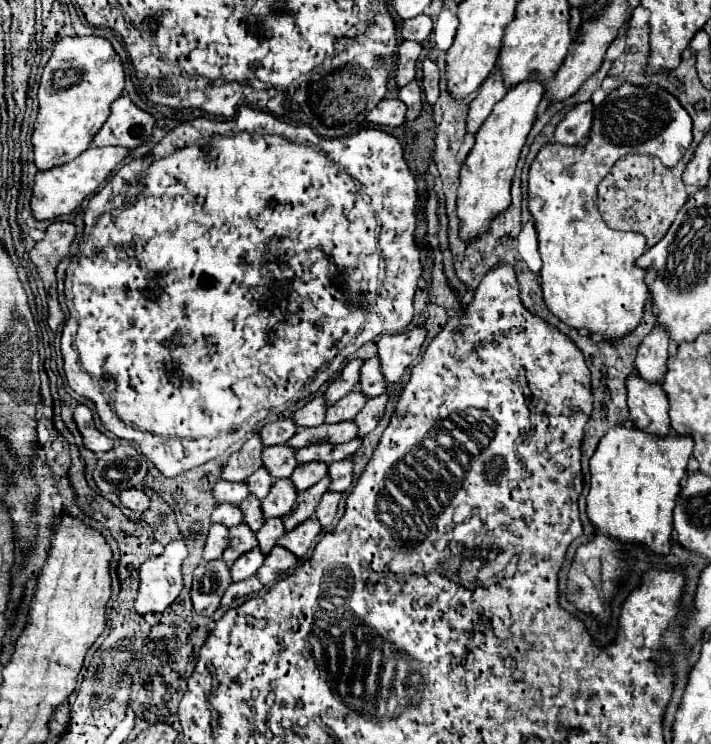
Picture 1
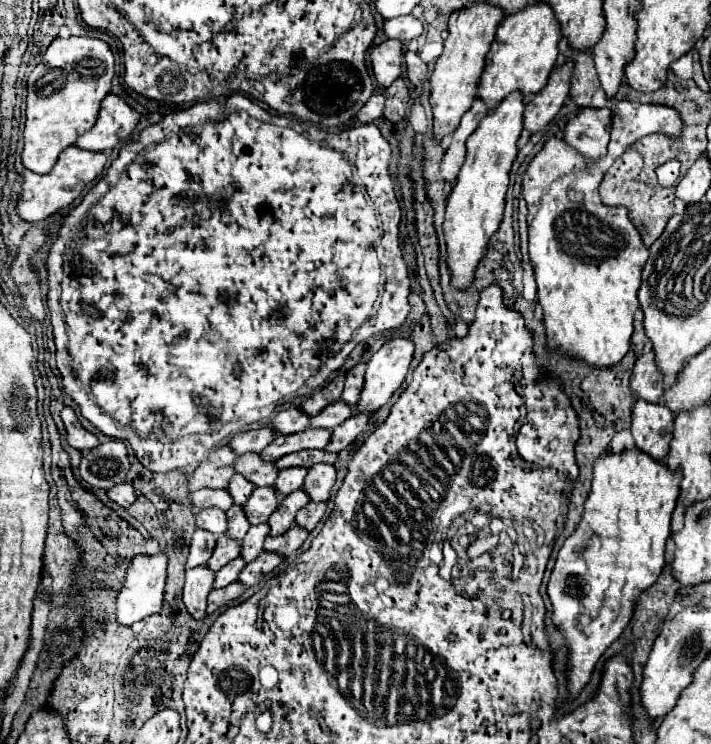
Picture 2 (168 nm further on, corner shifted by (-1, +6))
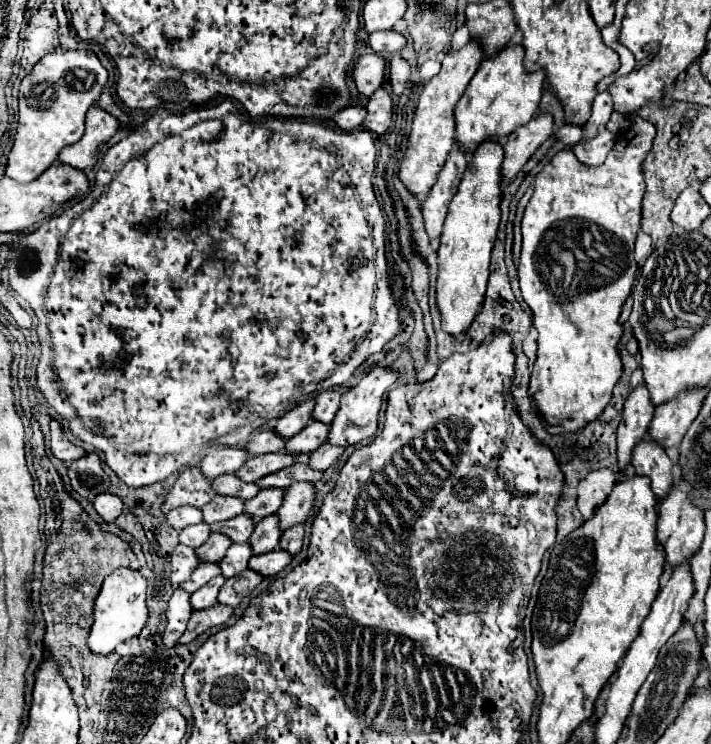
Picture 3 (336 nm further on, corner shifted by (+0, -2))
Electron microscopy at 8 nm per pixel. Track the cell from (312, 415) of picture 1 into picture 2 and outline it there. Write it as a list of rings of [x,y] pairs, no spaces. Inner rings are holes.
[[[289,407],[285,411],[279,411],[271,421],[269,427],[279,433],[279,435],[293,435],[293,433],[301,433],[309,427],[309,417],[305,417],[305,413],[301,413],[301,409],[297,407]]]

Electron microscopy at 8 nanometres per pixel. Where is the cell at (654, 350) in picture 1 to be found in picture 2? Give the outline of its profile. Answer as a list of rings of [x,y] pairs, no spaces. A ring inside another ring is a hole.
[[[647,349],[633,367],[629,389],[635,399],[643,399],[649,403],[659,403],[663,395],[663,377],[657,373],[657,367],[653,365],[653,351]]]

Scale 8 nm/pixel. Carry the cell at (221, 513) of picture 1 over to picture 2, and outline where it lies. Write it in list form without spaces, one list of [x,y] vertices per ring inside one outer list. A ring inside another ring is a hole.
[[[201,509],[199,513],[195,513],[195,527],[221,535],[227,529],[225,513],[221,513],[221,509]]]

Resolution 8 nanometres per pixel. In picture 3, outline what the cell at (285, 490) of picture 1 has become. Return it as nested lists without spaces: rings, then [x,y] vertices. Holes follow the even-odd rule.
[[[242,513],[228,521],[220,521],[220,523],[212,525],[212,531],[220,531],[220,533],[228,535],[234,543],[246,543],[248,537],[252,535],[254,527],[256,527],[256,521],[252,521],[252,517]]]

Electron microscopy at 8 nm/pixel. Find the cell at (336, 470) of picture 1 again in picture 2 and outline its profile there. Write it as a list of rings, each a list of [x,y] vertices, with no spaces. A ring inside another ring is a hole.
[[[313,465],[313,469],[309,469],[307,477],[305,477],[305,483],[303,483],[303,491],[309,495],[309,501],[315,501],[315,503],[323,503],[329,499],[329,491],[335,483],[335,467],[333,465]]]

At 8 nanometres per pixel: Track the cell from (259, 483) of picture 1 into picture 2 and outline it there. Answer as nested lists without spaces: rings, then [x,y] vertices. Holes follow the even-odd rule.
[[[233,475],[229,481],[229,487],[227,487],[235,505],[243,505],[249,499],[249,495],[253,493],[253,489],[255,487],[249,485],[249,481],[245,481],[245,477],[241,477],[241,475]]]

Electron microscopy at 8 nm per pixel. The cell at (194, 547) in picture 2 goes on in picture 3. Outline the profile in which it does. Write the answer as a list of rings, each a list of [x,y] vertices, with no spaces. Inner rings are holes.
[[[178,545],[172,553],[172,575],[170,581],[174,587],[184,583],[192,571],[200,565],[200,557],[196,557],[194,549],[188,549],[188,545]]]

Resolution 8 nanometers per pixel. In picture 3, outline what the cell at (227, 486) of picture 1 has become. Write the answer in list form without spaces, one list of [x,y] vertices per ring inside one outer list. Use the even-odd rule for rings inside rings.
[[[186,505],[186,507],[178,507],[178,509],[168,511],[166,521],[168,521],[172,527],[176,527],[176,529],[184,529],[184,527],[194,525],[194,523],[200,523],[200,521],[204,521],[204,519],[202,519],[202,509],[196,509],[196,507]]]

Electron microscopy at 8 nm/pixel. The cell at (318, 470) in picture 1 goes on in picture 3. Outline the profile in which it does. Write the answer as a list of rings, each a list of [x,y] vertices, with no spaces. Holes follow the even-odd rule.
[[[260,489],[260,493],[254,499],[248,499],[244,503],[244,511],[256,521],[260,521],[268,515],[274,515],[280,507],[280,501],[284,501],[284,489]]]

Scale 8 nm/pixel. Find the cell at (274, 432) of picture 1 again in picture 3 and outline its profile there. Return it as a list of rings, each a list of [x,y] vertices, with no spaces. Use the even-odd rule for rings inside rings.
[[[222,447],[222,449],[214,449],[210,451],[202,463],[200,469],[206,477],[218,477],[224,473],[236,473],[236,469],[240,469],[240,465],[244,465],[244,461],[248,461],[248,453],[244,453],[244,447]]]

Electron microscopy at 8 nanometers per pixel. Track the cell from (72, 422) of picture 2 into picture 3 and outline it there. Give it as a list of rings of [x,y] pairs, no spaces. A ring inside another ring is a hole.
[[[56,419],[50,421],[50,433],[52,433],[52,437],[50,437],[50,449],[52,449],[54,457],[58,457],[60,461],[70,463],[70,461],[76,461],[76,459],[80,459],[80,457],[86,455],[86,451],[82,447],[76,447],[74,443],[68,441],[68,437],[64,435],[64,427],[62,427],[60,421],[56,421]]]

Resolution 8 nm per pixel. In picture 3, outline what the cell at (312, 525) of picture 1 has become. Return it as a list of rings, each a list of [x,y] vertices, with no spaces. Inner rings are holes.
[[[274,549],[270,553],[252,555],[248,561],[248,567],[262,573],[264,577],[270,577],[270,575],[278,575],[280,571],[284,571],[290,563],[292,563],[290,553],[284,553],[284,549]]]

